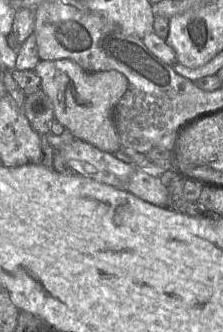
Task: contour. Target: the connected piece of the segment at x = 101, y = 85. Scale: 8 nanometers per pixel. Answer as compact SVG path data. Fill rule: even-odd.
M70 59L40 60L35 66L34 72L41 79L41 89L53 104L54 118L75 138L82 139L108 153L115 153L122 147L113 121L114 108L128 88L128 80L122 73L116 70L90 72Z

